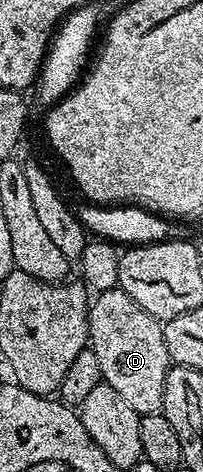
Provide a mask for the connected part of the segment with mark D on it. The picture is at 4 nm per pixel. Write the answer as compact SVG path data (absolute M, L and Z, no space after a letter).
M114 288L112 290L100 290L94 295L93 301L89 306L89 348L93 352L97 352L97 360L101 364L101 372L103 373L103 381L110 383L111 386L121 392L121 396L125 396L125 400L129 400L129 404L133 404L133 408L138 414L153 414L163 409L163 397L165 396L165 380L167 379L167 372L171 369L173 363L169 352L165 348L165 336L163 335L163 327L160 319L154 318L152 314L147 312L145 308L139 306L133 300L133 296L129 296L123 290Z

